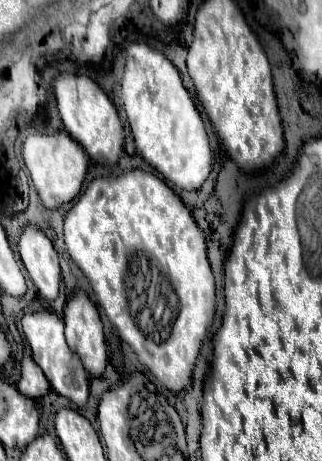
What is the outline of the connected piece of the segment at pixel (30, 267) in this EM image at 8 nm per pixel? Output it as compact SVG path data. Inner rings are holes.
M38 226L24 228L18 242L18 252L38 290L38 296L44 300L56 300L60 290L60 264L46 234Z

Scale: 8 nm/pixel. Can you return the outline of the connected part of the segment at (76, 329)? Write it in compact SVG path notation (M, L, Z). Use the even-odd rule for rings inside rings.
M76 292L64 308L66 342L80 358L92 378L100 378L106 368L106 342L96 306L86 292Z

